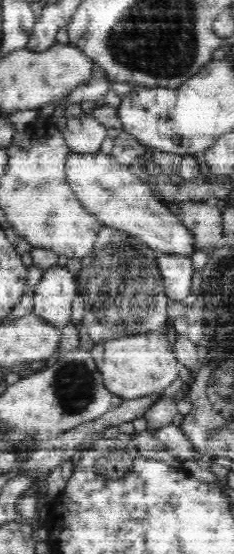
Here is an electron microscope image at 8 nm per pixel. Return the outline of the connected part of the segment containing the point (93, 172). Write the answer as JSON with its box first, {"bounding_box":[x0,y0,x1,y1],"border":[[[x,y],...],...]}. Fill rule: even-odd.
{"bounding_box":[65,151,195,256],"border":[[[70,151],[67,155],[65,174],[79,202],[95,215],[105,227],[119,229],[143,240],[153,251],[160,254],[191,256],[195,253],[194,234],[170,208],[155,197],[152,183],[140,170],[123,165],[111,154],[101,151],[82,153]]]}

